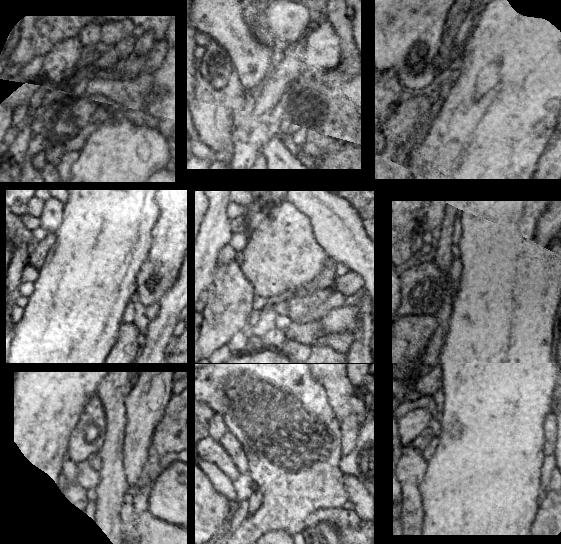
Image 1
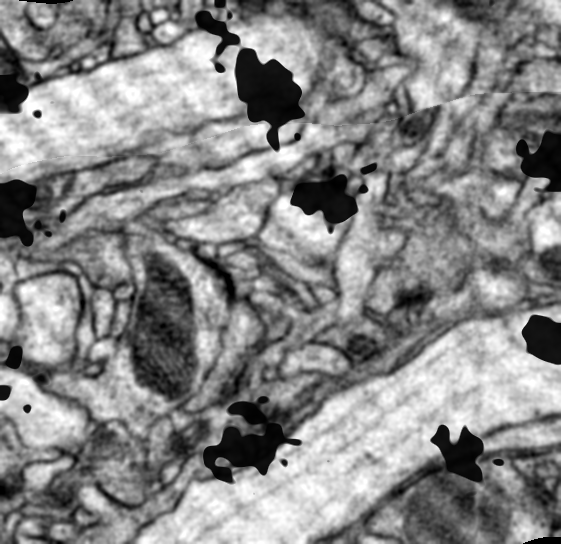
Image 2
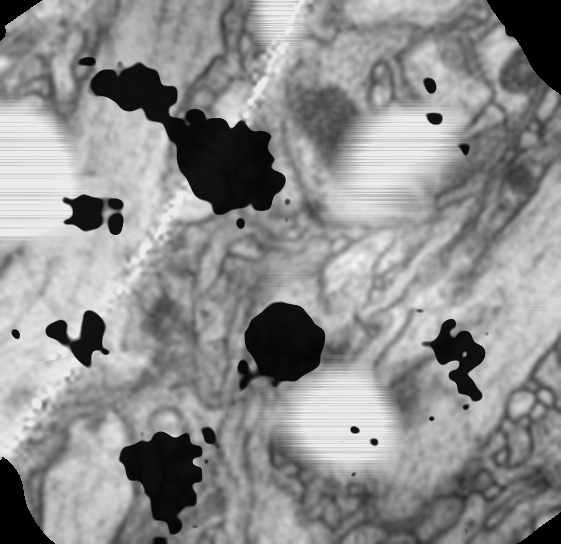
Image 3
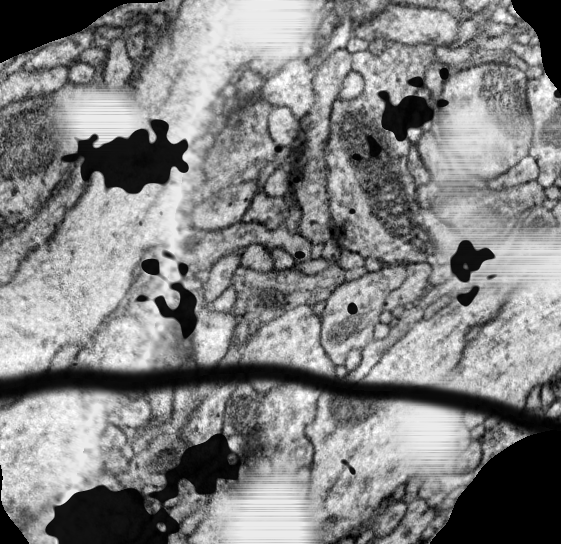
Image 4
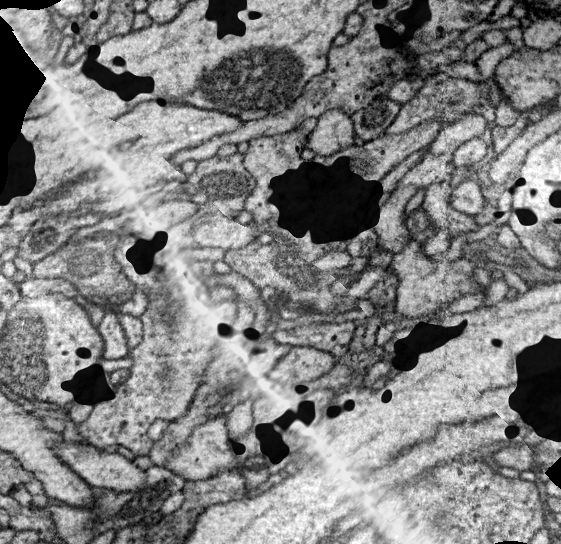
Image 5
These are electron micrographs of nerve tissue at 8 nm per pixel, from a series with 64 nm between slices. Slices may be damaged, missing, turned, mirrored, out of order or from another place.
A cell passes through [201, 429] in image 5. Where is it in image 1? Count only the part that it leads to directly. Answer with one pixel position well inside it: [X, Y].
[413, 424]

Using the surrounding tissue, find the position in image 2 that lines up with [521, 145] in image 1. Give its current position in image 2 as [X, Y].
[549, 394]

